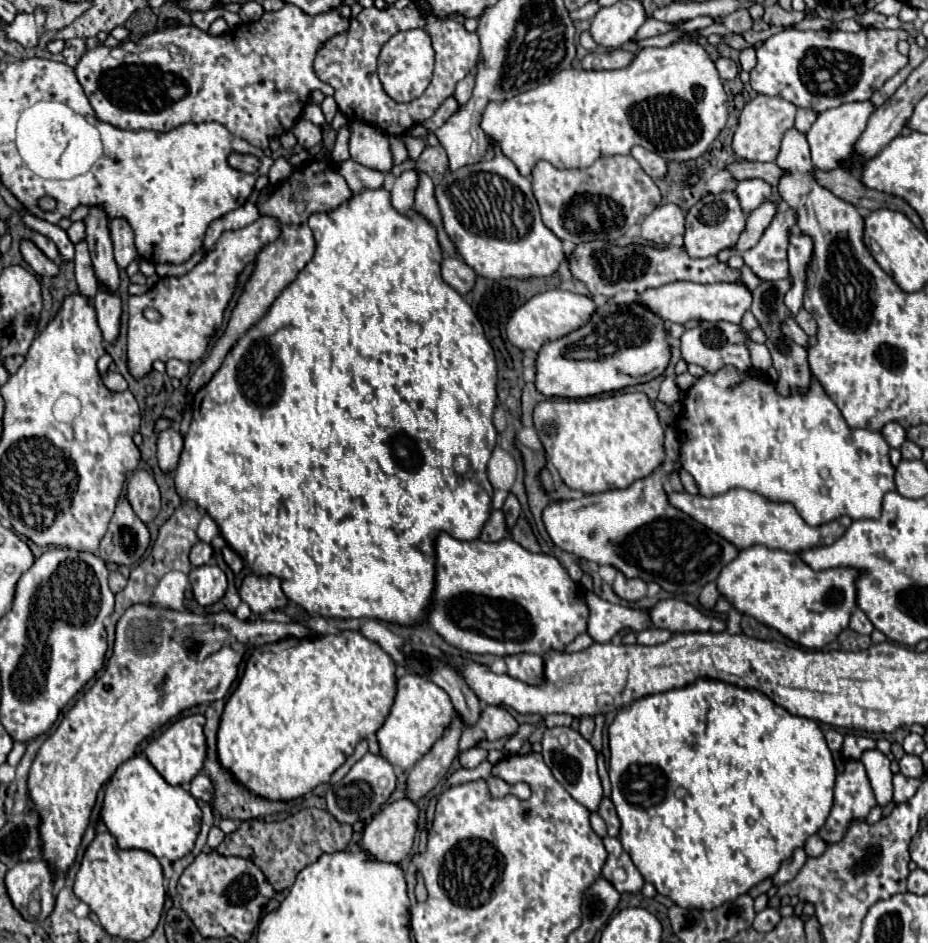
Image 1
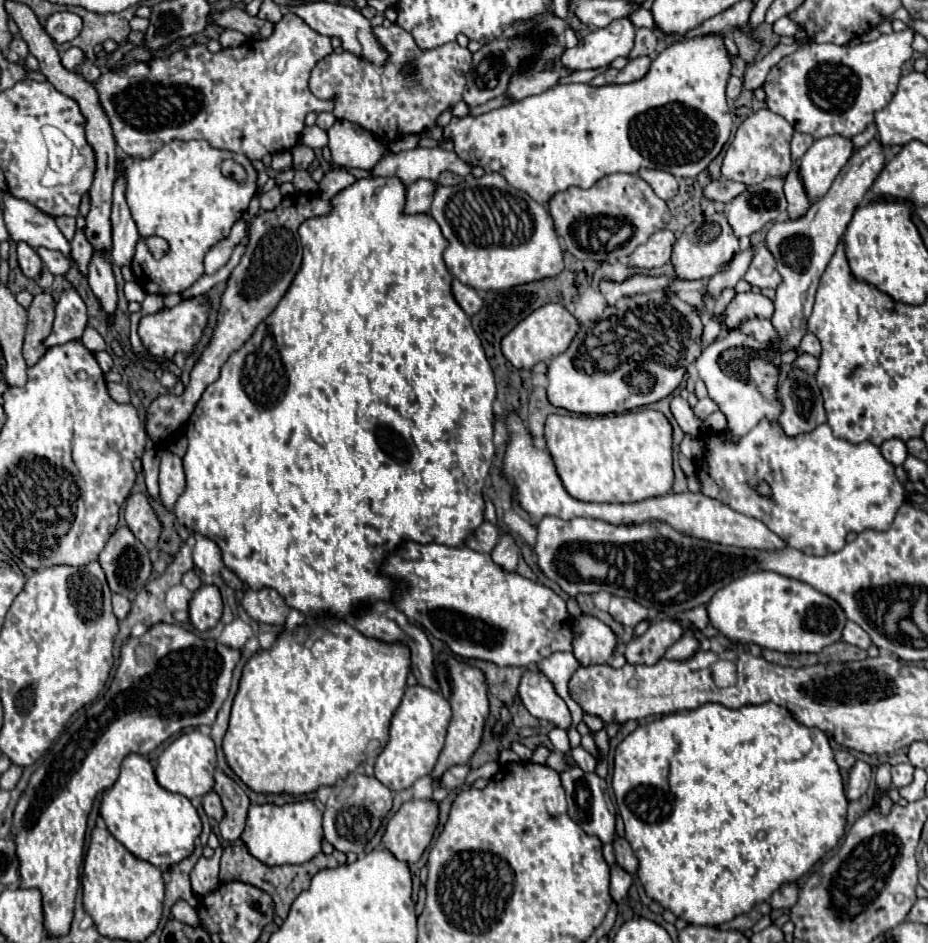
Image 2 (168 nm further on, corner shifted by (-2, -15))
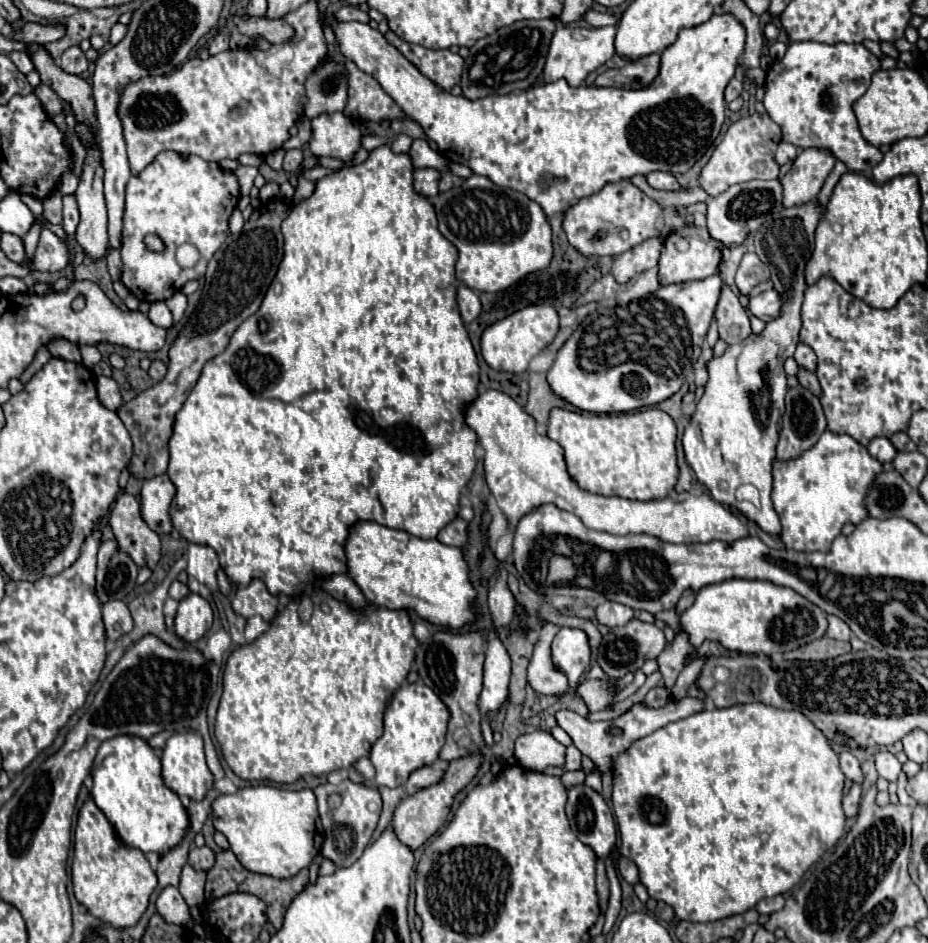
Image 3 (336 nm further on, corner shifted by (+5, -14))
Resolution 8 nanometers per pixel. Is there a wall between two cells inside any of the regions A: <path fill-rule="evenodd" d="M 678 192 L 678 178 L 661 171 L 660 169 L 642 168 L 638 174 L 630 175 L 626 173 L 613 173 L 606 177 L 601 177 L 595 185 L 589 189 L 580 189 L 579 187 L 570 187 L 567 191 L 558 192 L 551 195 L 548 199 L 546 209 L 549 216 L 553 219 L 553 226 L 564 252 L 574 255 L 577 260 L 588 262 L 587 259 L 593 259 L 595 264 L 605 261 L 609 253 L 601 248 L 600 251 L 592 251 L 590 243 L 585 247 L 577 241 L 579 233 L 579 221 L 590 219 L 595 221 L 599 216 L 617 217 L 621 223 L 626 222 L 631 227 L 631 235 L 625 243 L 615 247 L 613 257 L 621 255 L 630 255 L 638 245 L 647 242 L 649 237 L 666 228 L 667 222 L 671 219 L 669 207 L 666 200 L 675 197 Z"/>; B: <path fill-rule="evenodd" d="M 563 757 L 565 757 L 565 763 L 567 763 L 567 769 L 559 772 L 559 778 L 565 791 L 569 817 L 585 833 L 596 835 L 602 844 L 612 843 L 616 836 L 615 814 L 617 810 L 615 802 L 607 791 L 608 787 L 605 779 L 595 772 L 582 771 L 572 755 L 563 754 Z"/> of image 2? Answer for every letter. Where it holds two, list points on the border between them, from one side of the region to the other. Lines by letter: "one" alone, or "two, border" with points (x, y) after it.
A: two, border (637, 174), (659, 197), (665, 200)
B: one

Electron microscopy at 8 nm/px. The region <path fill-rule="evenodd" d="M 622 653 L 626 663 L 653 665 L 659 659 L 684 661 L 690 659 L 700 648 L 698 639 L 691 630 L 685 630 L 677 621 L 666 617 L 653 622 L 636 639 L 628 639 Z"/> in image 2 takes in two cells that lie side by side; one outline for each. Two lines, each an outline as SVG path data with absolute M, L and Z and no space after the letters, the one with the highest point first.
M666 617L659 622L653 622L649 628L636 639L628 639L622 653L626 663L633 665L653 665L664 658L668 647L675 644L681 636L685 635L685 629L671 617Z
M685 630L685 635L665 651L664 659L684 661L690 659L699 648L700 643L694 633L691 630Z

